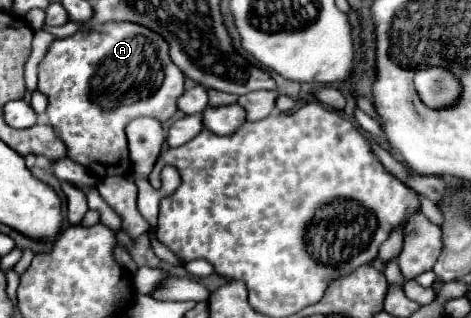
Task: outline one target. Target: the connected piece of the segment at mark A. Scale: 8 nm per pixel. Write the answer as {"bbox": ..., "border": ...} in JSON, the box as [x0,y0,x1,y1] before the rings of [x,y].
{"bbox":[38,21,184,179],"border":[[[110,21],[110,23],[88,23],[86,27],[80,27],[74,35],[66,37],[66,39],[54,39],[54,43],[50,45],[48,53],[44,55],[40,67],[38,67],[38,89],[48,97],[48,107],[46,107],[46,115],[48,115],[48,123],[54,127],[54,133],[62,139],[62,143],[66,145],[66,151],[68,151],[68,157],[86,167],[87,170],[92,171],[98,179],[103,179],[110,176],[122,176],[128,175],[132,171],[132,165],[130,163],[130,153],[128,153],[128,139],[126,139],[126,125],[136,119],[136,117],[152,117],[152,119],[158,119],[160,123],[168,121],[174,113],[176,113],[176,99],[182,95],[184,91],[184,73],[172,63],[170,59],[170,53],[168,53],[168,41],[144,27],[144,25],[138,25],[138,23],[130,23],[130,21]]]}

